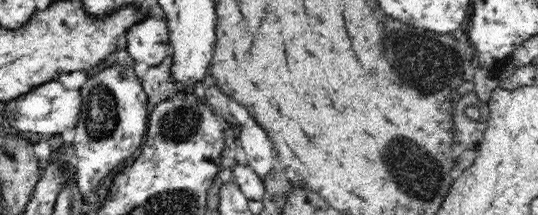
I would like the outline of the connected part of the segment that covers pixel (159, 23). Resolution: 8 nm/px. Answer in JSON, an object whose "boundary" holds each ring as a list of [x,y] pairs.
{"boundary":[[[146,16],[126,32],[124,46],[135,62],[146,62],[150,67],[158,66],[169,53],[169,32],[166,19]]]}

